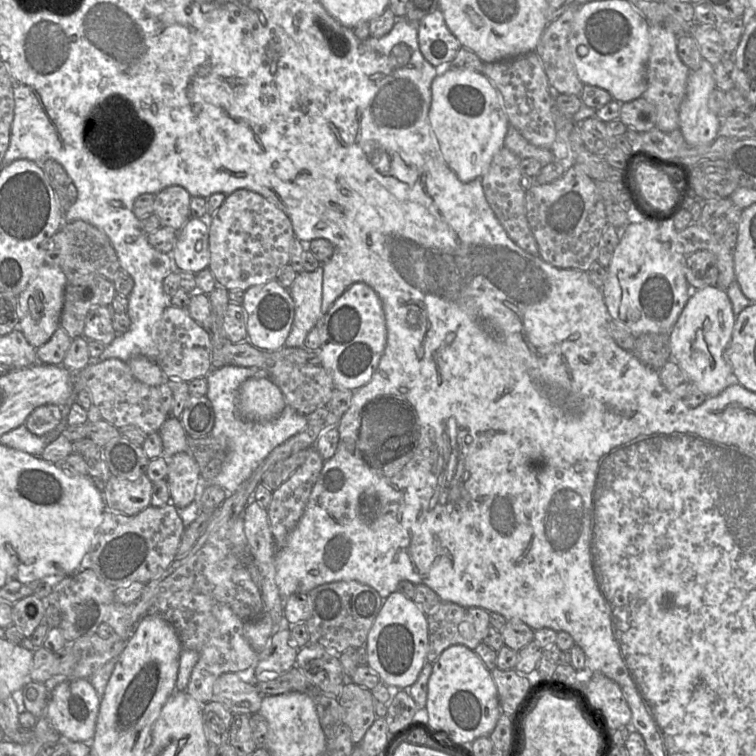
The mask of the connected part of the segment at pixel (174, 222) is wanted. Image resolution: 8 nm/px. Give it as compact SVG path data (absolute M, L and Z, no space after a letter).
M169 186L155 194L154 215L156 215L162 227L169 227L179 231L190 218L190 200L192 196L181 186Z

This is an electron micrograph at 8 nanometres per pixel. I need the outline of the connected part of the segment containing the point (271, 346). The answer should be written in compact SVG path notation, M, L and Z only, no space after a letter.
M276 279L252 286L244 291L241 305L246 312L247 341L265 351L275 351L285 346L294 320L294 302L288 289Z

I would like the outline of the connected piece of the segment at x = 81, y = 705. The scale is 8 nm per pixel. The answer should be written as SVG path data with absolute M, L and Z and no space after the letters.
M75 679L57 685L49 695L48 716L64 740L89 743L92 741L101 698L89 679Z

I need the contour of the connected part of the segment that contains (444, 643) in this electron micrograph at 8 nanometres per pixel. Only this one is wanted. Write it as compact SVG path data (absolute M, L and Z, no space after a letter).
M442 602L430 614L428 620L427 662L434 663L441 653L452 645L464 645L471 650L483 641L490 627L490 614L480 607L463 607L451 602Z

